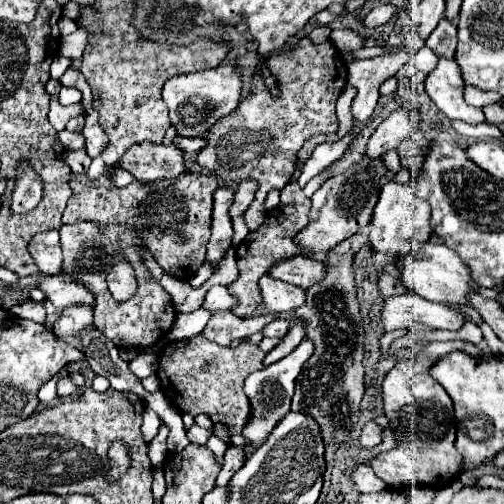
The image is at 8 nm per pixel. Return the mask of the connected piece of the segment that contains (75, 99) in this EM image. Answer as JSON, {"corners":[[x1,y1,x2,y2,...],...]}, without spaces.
{"corners":[[62,88,60,90,60,104,78,104,82,100,82,94,76,88]]}

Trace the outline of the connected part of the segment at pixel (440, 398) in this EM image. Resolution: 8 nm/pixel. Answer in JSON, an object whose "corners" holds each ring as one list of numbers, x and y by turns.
{"corners":[[426,352,416,354,410,360,398,362,382,384,384,414,392,422,400,446,390,452,382,452,372,460,372,470,380,476,388,488,412,488,412,486,434,486,442,488,462,474,462,456,454,448,456,440,456,418,454,404,448,392,430,376,436,356]]}

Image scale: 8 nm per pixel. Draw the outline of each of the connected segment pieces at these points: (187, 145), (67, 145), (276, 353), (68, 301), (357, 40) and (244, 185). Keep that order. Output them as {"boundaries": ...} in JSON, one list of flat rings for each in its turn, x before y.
{"boundaries":[[[176,138,174,144,186,152,186,156,194,156,204,148,204,138]],[[66,129,57,133,57,138,65,149,77,150,85,148,85,138,82,133,68,132]],[[300,320,300,322,296,322,296,324,290,328,290,332,282,338,282,342,280,342,272,352,268,352,268,356,264,358,264,366,270,366,270,364,278,362,280,358,288,356,288,354,290,354,290,352,300,344,300,342,302,342,304,332,306,332,304,322,302,322,302,320]],[[68,274,44,276,38,286,40,286,40,290,46,292,46,298,56,308,66,308,66,306,74,306,74,304,84,304,90,308,96,306,94,294,84,284,78,284,78,280,74,280]],[[339,29,331,32,330,41,338,51,357,50,364,46,361,36,350,29]],[[242,180,236,188,236,194,234,194,234,204,230,206,230,216,236,218,236,216,242,216,246,212,246,208,252,204,254,200,254,194,258,190,258,184,254,180]]]}

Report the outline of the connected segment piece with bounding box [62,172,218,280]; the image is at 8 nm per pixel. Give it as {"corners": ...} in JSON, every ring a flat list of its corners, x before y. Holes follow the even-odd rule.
{"corners":[[188,172,178,180,156,180,154,184,142,184,134,180,132,184,118,188,106,176,90,178,88,174,70,176,72,198,64,210,62,222,96,222,96,224,132,224,142,232,142,240,148,244,154,260,160,268,176,278,190,280,206,258,206,244,210,238,210,218,212,218,212,194,218,188,216,176,202,172],[186,232,186,244,174,244,174,236]]}

